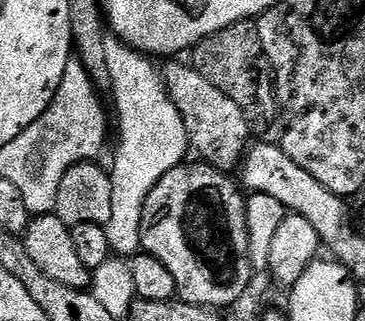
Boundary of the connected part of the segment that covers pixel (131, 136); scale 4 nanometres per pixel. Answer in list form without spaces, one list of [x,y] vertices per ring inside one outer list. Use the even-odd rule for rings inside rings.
[[[114,36],[105,40],[105,60],[109,64],[111,87],[115,94],[115,104],[119,112],[119,147],[115,150],[115,167],[110,167],[111,187],[113,188],[113,216],[109,216],[105,227],[109,236],[112,255],[130,260],[140,253],[141,216],[145,208],[145,200],[149,192],[174,166],[180,165],[189,154],[189,143],[183,129],[183,117],[175,101],[169,96],[167,86],[163,82],[160,67],[154,66],[148,55],[134,50],[132,46]]]

